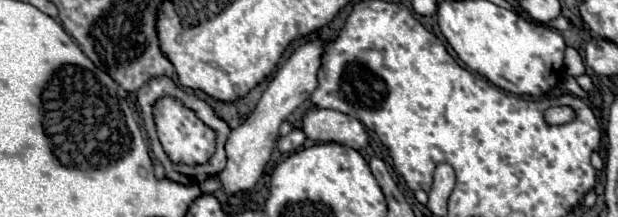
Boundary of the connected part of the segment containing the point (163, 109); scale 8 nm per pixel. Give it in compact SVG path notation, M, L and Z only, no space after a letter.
M162 98L156 102L154 106L154 120L156 120L156 128L158 128L158 138L168 154L168 158L172 162L178 164L202 164L210 158L210 154L214 152L214 144L216 144L216 134L202 124L192 110L184 108L178 100L174 98Z

